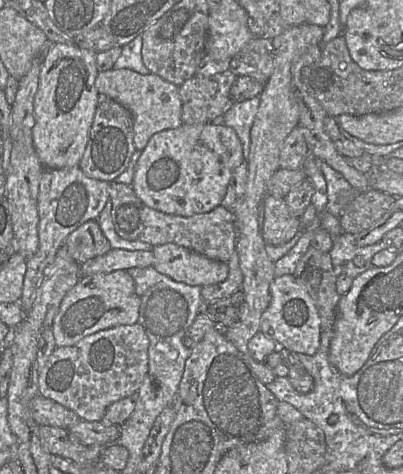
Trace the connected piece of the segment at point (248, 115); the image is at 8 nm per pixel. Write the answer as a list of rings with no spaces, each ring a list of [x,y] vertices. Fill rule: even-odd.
[[[260,97],[236,102],[222,116],[226,126],[233,128],[243,146],[245,161],[248,160],[250,149],[250,133],[260,105]]]

